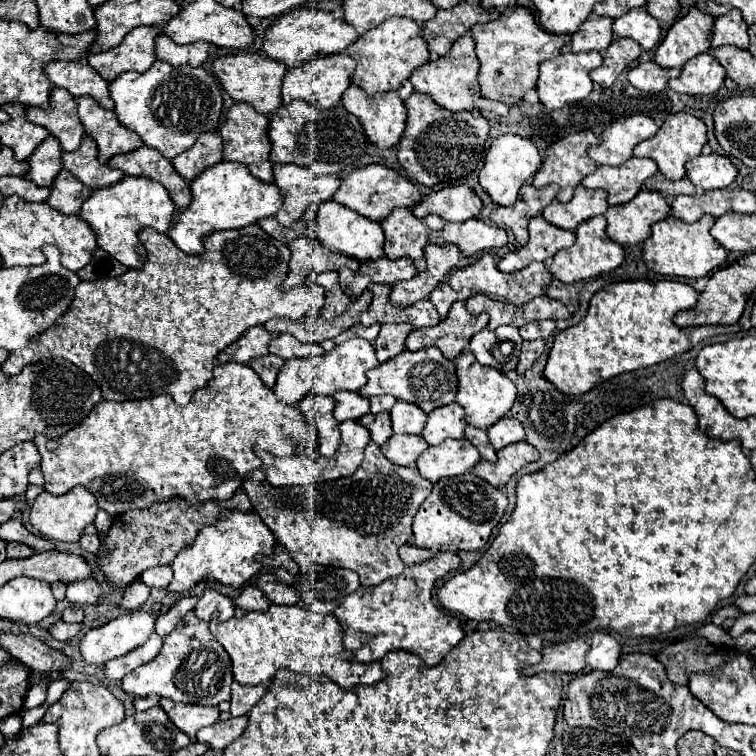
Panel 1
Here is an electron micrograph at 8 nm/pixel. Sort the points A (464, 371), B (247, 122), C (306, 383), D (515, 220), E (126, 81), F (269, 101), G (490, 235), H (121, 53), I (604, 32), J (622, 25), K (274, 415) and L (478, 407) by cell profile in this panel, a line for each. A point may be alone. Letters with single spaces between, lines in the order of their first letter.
A L
B
C
D
E
F
G
H
I
J
K

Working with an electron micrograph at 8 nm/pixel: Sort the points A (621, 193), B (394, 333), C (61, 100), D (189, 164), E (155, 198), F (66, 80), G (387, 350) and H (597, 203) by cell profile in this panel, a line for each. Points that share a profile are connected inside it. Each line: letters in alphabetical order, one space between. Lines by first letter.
A
B G
C
D
E
F
H

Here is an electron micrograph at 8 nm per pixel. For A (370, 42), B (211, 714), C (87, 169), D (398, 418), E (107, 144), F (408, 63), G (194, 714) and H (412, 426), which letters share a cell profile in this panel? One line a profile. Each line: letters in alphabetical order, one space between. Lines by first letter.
A F
B G
C
D H
E

